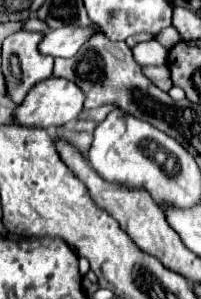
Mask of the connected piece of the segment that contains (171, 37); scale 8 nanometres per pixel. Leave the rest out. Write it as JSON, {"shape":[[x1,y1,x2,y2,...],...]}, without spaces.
{"shape":[[170,27,170,29,162,29,160,33,154,35,154,39,156,39,158,43,164,43,164,47,168,47,168,49,170,49,176,41,182,41,180,33,178,33,174,27]]}

